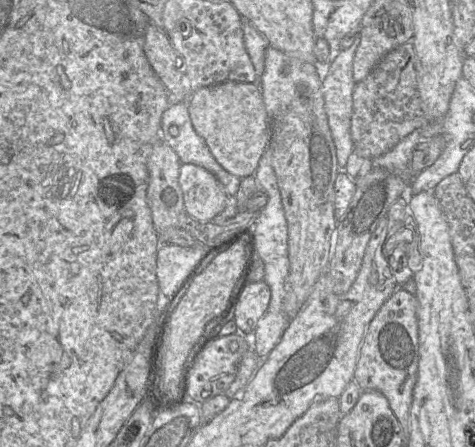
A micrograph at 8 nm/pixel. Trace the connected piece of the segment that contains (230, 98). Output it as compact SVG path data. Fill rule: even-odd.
M224 81L192 92L187 108L193 128L205 141L212 156L230 174L245 178L254 175L259 160L269 146L270 126L258 83Z

